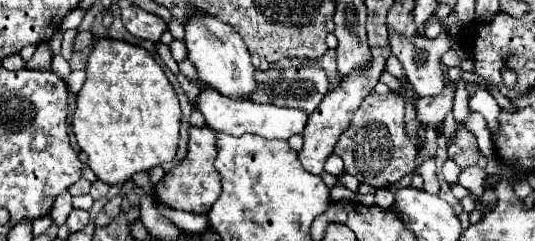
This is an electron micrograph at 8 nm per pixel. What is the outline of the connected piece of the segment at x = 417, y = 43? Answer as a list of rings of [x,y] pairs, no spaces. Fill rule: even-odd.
[[[388,29],[392,55],[398,57],[398,61],[404,65],[408,83],[412,89],[420,95],[438,95],[444,87],[444,75],[440,57],[450,49],[452,37],[446,37],[444,33],[436,39],[428,39],[420,33],[414,37],[404,37],[396,33],[394,29]]]

